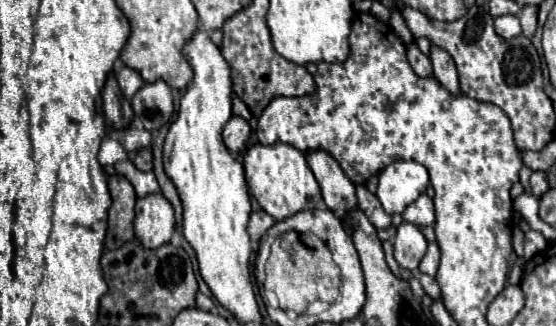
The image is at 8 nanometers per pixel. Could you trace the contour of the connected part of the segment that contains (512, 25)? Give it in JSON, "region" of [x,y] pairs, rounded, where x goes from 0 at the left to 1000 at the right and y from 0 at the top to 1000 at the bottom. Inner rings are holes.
{"region":[[[894,49],[890,55],[890,98],[908,123],[933,110],[937,104],[933,55],[930,49]]]}

